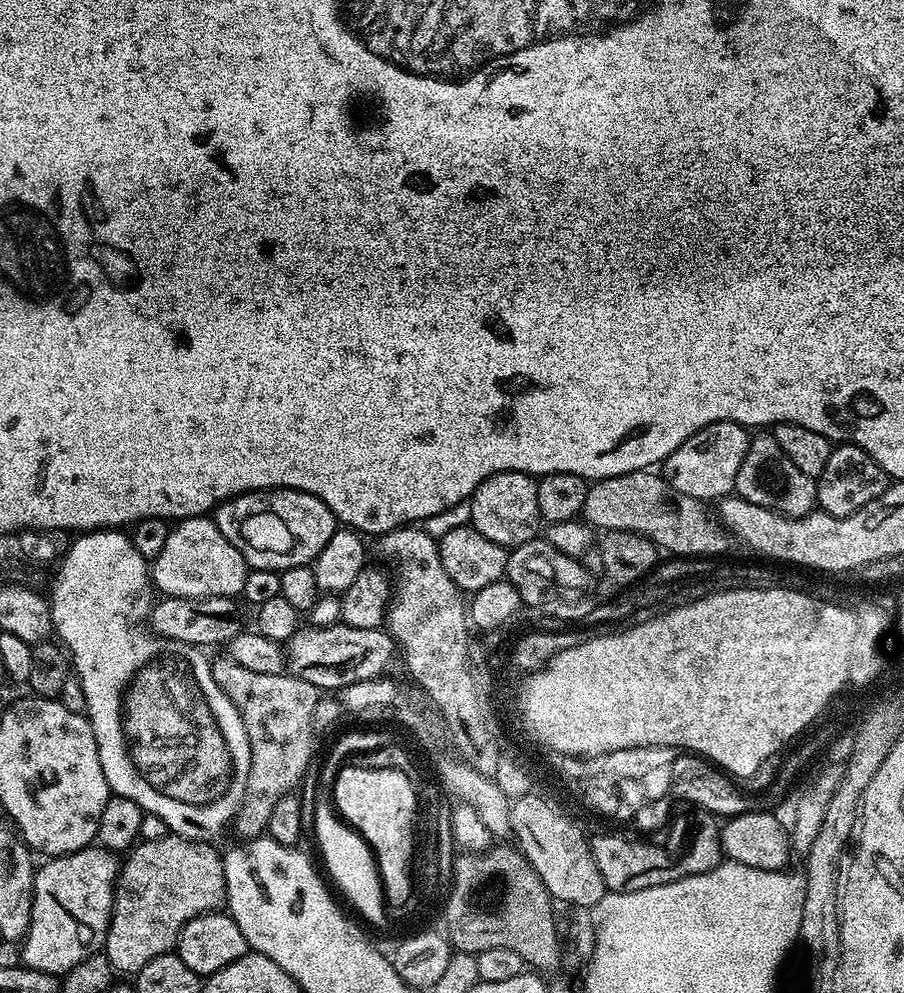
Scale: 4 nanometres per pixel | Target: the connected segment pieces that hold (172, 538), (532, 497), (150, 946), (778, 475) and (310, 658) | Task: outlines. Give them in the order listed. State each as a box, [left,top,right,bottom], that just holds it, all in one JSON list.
[[150,515,249,598],[470,472,542,549],[103,834,228,974],[734,434,817,516],[286,622,393,690]]

